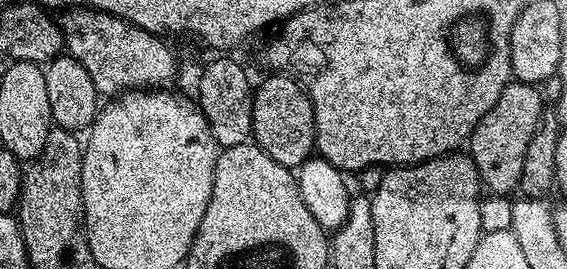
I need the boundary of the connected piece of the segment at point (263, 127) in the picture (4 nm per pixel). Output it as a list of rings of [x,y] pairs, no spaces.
[[[272,73],[255,88],[252,96],[252,139],[257,147],[263,149],[278,165],[289,169],[298,169],[307,159],[313,158],[316,145],[316,114],[312,102],[308,100],[308,92],[292,78],[283,73]]]

